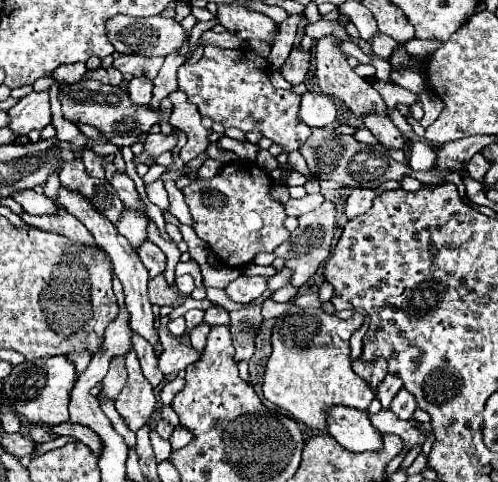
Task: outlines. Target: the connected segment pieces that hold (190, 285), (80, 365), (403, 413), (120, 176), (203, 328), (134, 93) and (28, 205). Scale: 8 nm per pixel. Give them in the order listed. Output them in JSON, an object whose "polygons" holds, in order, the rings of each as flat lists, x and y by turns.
{"polygons":[[[190,274,184,276,176,276,176,288,182,290,182,296,188,296,194,290,194,280]],[[76,352,74,358,72,358,72,354,68,354,68,358,76,364,76,370,78,370,78,372,84,372,84,370,88,368,90,360,92,360,92,354,90,354,90,352]],[[402,388,402,390,394,396,394,400,392,400,392,404,390,404,390,410,392,410,398,418,402,418,402,420,410,420,416,408,418,408,418,406,416,406,416,400,414,400,414,396,412,396,406,388]],[[116,170,116,174,112,176,110,184,112,184,112,188,118,192,118,196,120,196,120,200,122,200,124,204,134,206,134,208,144,208,144,202,140,202,140,196,138,196,138,192,136,192,134,180,128,178,126,172]],[[206,322,198,324,198,326,192,330,192,334,190,334,190,342,192,342,192,346,194,346,196,350,204,350,204,344,206,344,206,336,208,336,208,332,210,332,210,326,208,326]],[[132,78,130,84,128,84,128,92,130,92,130,98,138,104,138,106,144,106,144,104,150,104,152,100,152,80,150,78]],[[18,190,12,194,12,198,24,208,28,214,54,214,56,202,44,194,38,194,36,190]]]}

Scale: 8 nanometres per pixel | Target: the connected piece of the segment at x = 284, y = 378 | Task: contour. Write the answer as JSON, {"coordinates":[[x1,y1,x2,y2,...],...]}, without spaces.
{"coordinates":[[290,306,288,312,278,316,272,328,272,354,266,362,262,380,264,398,278,408,290,412,294,420,310,428,326,432,326,410,336,404,368,410,376,392,368,382,354,374,350,366,350,336,364,322,364,314,354,312,348,320,340,320,324,310]]}

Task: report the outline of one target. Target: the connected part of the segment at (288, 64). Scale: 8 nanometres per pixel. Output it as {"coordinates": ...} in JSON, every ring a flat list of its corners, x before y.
{"coordinates":[[292,48,290,56,286,58,284,66,280,68,284,80,290,82,290,84,300,84,300,82,304,82,304,76,306,76,306,72,308,72,308,68,310,68,310,58,312,58,310,50]]}

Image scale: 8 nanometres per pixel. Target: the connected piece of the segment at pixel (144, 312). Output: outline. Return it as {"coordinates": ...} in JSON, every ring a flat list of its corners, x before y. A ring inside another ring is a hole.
{"coordinates":[[60,186,60,190,58,190,58,202,62,202,62,206,64,206,66,210,70,210,70,214,74,214,74,216,90,230,90,234,94,236,94,242,112,258,114,274,116,274,118,280,124,284,126,308,128,308,128,312,130,312,130,328,132,328,136,334,140,334,142,338,146,338,146,340,152,344,156,356,160,356,160,354,162,354,162,344,160,344,160,338,158,338,158,334,156,334,154,312,152,312,152,304,150,304,150,298,148,298,148,280,150,280,150,276,146,274,144,264,140,262,138,254,134,254,134,250,130,250,130,244,126,242,126,238,122,238,122,236,118,234,116,226,114,226,110,220,106,222,106,218,102,218,102,214,98,214,98,212,94,210,92,202,88,202,88,198,84,198,82,194,72,192,72,190]]}

